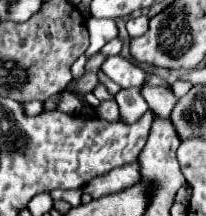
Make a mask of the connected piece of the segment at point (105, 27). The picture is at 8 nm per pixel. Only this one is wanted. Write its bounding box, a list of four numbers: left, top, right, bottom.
[85,17,118,58]

